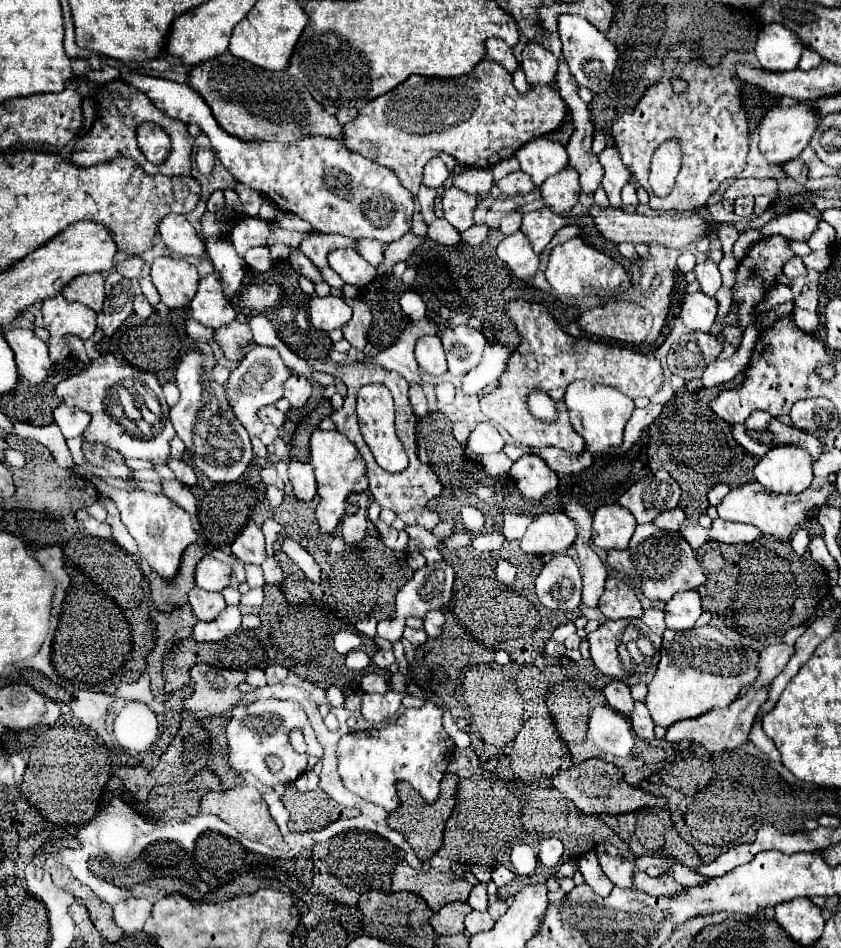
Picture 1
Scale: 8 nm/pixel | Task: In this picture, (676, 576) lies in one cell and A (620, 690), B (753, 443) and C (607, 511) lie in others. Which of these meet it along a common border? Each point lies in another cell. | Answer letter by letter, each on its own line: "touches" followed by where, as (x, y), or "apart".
A: apart
B: apart
C: touches (629, 542)

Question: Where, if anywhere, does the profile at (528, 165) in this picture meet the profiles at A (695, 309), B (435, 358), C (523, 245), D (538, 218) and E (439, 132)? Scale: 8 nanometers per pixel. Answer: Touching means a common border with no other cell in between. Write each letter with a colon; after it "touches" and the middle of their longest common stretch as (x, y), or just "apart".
A: apart
B: apart
C: apart
D: apart
E: touches (528, 141)

